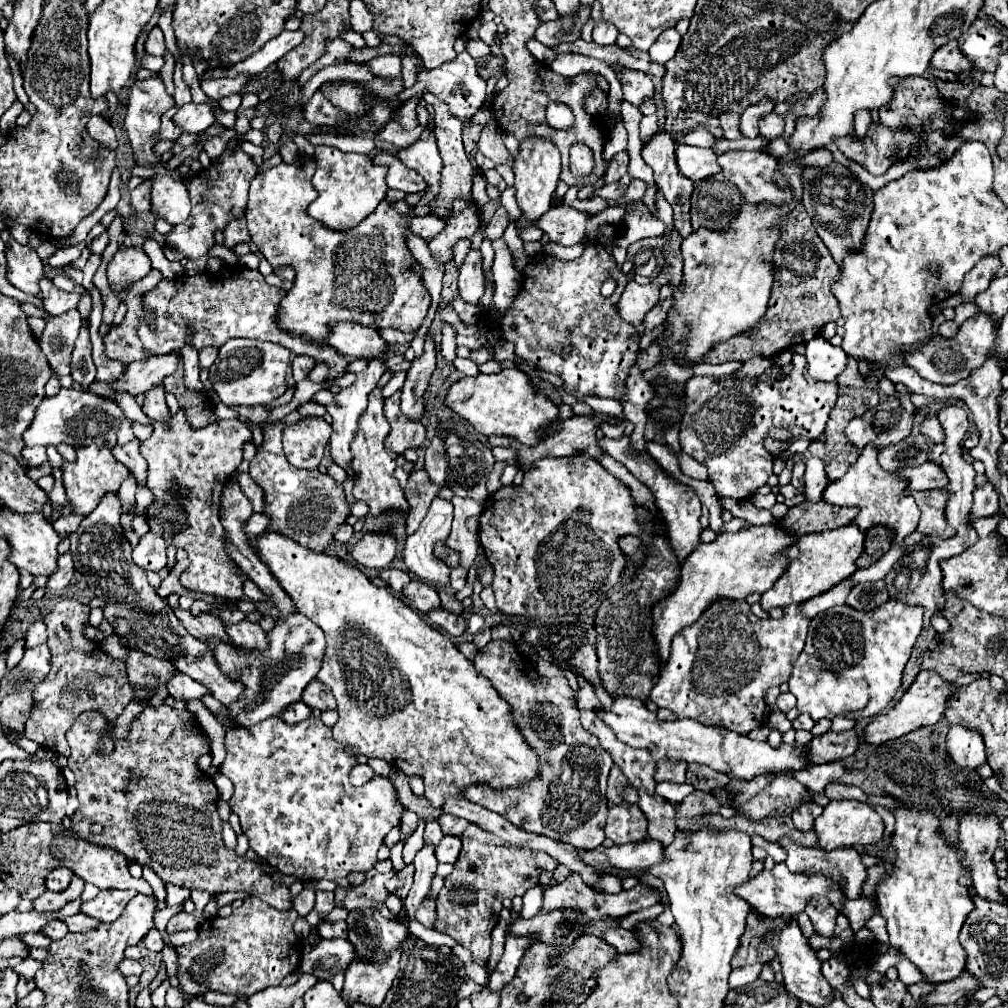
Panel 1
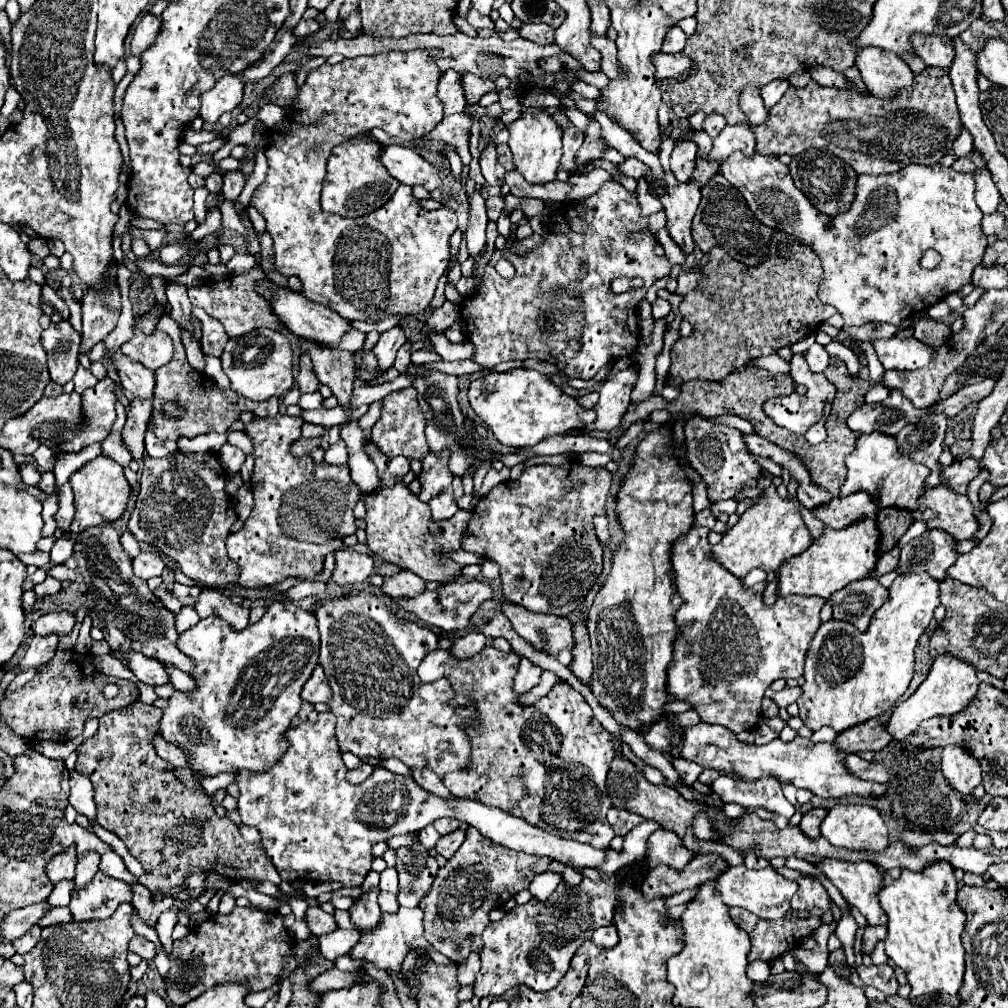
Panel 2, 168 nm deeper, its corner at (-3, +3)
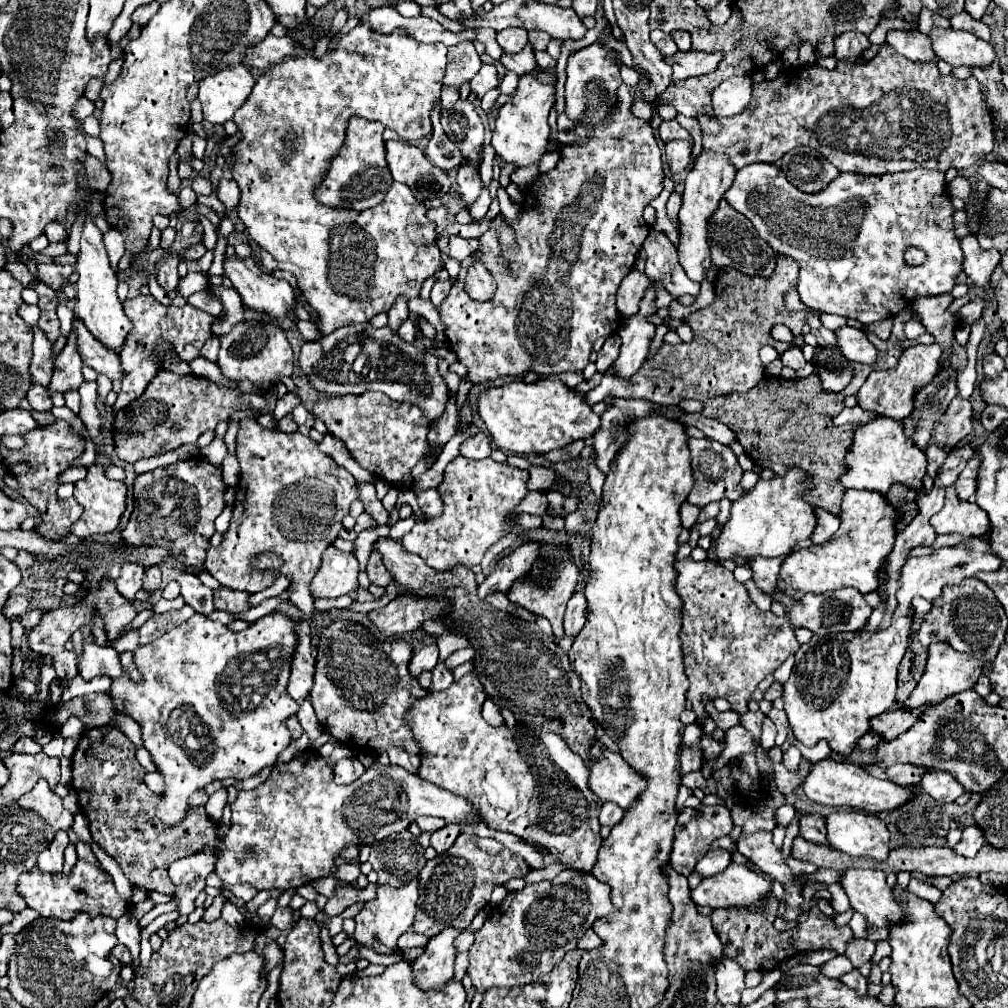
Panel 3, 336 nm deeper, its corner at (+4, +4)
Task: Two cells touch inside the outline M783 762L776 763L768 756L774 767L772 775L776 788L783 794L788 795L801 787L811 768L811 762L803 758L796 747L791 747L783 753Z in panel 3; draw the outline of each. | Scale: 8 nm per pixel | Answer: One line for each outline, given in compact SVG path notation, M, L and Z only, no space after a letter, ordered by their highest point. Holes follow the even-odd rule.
M791 747L783 753L783 765L790 771L790 773L796 773L799 770L799 764L803 758L800 751L796 747Z
M769 756L768 761L770 761L774 767L772 777L775 780L775 786L785 796L801 787L801 783L803 783L811 768L811 762L805 758L801 759L799 770L796 773L790 773L790 771L785 768L786 766L783 765L783 762L776 763L770 759Z

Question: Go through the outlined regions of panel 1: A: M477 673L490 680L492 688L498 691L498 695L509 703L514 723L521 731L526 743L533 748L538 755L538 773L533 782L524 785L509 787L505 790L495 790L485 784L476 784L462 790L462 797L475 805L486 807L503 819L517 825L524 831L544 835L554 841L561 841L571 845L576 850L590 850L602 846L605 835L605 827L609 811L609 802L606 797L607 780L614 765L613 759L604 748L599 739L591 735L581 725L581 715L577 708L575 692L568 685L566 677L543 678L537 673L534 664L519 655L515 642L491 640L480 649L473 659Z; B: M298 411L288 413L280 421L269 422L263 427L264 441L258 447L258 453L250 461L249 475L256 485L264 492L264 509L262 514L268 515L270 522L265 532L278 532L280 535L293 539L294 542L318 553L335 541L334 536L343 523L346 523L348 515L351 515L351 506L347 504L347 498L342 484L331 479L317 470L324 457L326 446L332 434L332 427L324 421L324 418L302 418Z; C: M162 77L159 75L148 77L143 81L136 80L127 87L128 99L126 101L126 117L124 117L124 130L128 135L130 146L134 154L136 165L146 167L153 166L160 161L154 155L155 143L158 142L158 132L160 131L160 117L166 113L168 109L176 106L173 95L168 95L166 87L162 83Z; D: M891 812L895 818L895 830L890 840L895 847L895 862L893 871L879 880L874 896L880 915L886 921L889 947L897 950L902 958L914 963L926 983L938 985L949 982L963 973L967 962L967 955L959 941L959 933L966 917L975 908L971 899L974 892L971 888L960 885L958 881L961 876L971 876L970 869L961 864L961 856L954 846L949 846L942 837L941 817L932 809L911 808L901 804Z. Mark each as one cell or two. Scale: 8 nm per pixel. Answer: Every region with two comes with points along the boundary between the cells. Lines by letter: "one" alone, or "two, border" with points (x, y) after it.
A: one
B: two, border (302, 419), (290, 423), (282, 430), (282, 452), (293, 466), (316, 469)
C: one
D: one

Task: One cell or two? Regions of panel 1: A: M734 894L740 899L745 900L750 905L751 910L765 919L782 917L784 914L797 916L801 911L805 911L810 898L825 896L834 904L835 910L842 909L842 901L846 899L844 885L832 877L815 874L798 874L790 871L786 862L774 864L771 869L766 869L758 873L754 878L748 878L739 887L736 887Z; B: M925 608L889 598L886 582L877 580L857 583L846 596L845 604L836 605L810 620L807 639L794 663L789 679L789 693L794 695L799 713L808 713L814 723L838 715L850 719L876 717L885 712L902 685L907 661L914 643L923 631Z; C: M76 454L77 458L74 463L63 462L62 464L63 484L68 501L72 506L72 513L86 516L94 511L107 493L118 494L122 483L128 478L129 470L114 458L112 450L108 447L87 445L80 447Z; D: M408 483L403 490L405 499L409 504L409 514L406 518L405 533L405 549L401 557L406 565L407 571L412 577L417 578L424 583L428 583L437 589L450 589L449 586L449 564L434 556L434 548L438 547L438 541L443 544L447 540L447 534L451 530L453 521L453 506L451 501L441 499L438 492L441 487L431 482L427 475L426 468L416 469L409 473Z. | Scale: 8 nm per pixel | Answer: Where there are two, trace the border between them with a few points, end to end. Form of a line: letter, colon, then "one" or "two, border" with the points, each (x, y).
A: one
B: two, border (889, 598), (872, 610), (867, 611), (857, 610), (845, 604)
C: one
D: two, border (436, 495), (417, 528), (407, 535)

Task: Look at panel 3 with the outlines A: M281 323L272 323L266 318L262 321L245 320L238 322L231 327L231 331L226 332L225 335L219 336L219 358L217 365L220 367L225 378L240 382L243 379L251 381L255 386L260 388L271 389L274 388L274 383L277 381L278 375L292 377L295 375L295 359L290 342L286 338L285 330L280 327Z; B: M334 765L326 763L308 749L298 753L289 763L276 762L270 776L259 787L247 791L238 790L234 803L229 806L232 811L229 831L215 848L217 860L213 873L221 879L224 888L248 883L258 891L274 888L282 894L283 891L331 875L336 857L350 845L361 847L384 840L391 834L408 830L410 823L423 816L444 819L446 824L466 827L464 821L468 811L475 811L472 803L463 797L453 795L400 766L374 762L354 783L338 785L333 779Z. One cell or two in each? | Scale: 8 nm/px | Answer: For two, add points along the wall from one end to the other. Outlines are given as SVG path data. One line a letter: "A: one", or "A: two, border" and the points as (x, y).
A: one
B: one

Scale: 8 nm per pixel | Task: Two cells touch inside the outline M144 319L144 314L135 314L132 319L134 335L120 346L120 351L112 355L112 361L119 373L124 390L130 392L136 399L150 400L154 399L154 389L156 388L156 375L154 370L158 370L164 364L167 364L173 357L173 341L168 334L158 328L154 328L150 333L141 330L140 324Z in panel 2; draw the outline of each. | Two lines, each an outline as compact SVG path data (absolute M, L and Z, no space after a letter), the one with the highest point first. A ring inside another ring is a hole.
M144 314L133 315L134 335L120 346L120 352L150 371L158 370L173 357L173 341L168 334L156 327L150 333L143 332L140 327L143 319Z
M116 351L112 355L112 361L115 363L125 391L133 394L136 399L153 401L154 389L156 388L154 371L150 371L145 366L131 361L120 351Z

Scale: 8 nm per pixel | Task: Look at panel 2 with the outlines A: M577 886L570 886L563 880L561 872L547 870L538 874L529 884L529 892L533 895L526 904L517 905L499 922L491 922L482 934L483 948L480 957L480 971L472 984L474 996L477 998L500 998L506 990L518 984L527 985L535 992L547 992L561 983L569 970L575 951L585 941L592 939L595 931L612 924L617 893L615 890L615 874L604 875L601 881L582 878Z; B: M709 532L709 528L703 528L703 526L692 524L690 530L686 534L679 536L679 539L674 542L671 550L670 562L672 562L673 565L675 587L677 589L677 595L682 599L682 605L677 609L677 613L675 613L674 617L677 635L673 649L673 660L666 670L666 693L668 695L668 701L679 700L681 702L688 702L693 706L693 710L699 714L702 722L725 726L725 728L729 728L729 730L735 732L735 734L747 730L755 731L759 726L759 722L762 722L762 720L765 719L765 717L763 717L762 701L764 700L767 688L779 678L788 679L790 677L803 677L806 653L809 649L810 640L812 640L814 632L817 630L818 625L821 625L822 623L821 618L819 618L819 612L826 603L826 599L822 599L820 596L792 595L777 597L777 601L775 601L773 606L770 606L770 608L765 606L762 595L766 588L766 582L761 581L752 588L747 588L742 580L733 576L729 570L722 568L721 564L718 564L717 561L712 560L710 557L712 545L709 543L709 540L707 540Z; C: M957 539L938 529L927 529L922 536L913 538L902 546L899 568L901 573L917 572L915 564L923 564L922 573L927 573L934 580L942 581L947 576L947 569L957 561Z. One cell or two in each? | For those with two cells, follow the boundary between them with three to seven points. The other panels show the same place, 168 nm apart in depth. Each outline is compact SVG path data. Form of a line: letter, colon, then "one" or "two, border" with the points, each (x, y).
A: two, border (563, 882), (552, 891), (543, 903), (533, 898)
B: one
C: one

